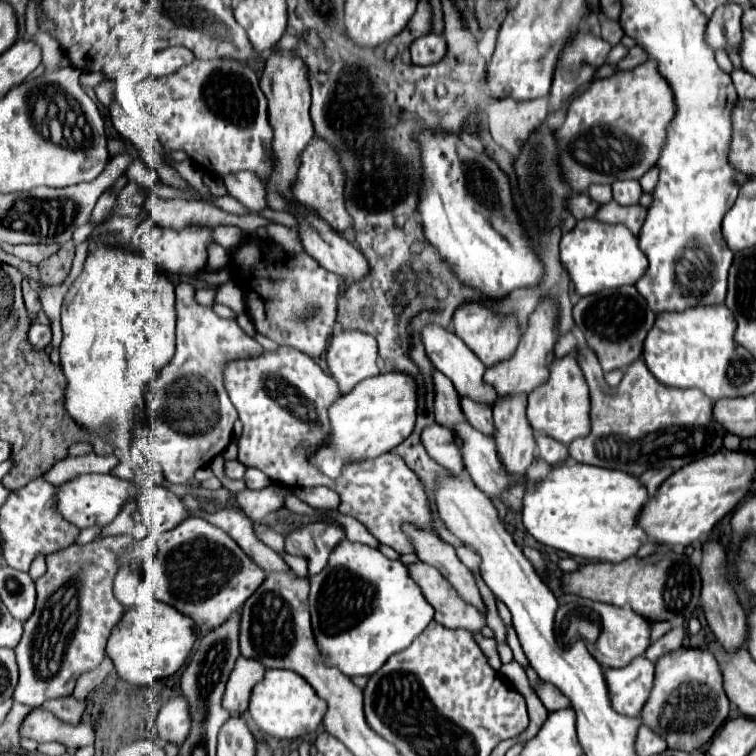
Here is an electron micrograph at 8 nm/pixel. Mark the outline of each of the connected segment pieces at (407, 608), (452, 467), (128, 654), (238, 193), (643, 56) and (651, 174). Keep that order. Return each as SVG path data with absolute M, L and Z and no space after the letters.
M349 539L337 543L337 547L329 555L327 567L319 575L311 577L309 603L313 633L321 653L325 653L327 657L327 665L335 665L347 677L373 675L393 653L407 649L413 639L433 621L433 607L423 597L417 583L409 577L403 563L391 561L381 551Z
M429 425L423 435L423 445L431 459L435 459L441 467L451 471L453 475L465 473L465 465L461 465L461 449L457 441L453 441L453 431L443 425Z
M151 601L143 607L125 611L123 619L115 625L107 641L107 657L113 661L119 679L131 685L155 685L155 679L163 679L179 671L195 645L195 623L181 615L171 605Z
M239 171L239 173L227 175L223 181L225 181L229 195L233 195L247 209L259 213L267 207L267 199L265 199L265 191L263 191L265 185L257 179L257 175L249 173L249 171Z
M637 45L637 47L633 47L633 49L629 51L629 55L627 55L617 67L619 67L619 69L633 69L633 67L645 63L647 59L649 59L649 55L647 55L643 49L639 49L639 45Z
M653 167L651 171L647 171L643 177L641 177L641 187L643 187L643 191L645 193L651 193L653 189L655 189L655 185L657 185L657 177L659 177L659 173L657 173L657 169Z

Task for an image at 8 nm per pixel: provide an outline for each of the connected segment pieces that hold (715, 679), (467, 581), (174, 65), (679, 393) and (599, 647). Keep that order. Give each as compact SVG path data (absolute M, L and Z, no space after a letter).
M681 647L657 659L653 689L641 711L641 721L655 729L655 733L667 741L669 749L701 749L723 725L727 715L729 699L721 685L721 669L707 649Z
M405 525L403 527L405 533L409 533L409 537L415 543L417 549L417 557L429 565L433 565L437 571L441 571L441 575L455 587L455 591L459 593L459 597L463 601L467 601L469 605L477 607L479 613L483 613L483 617L487 615L487 607L479 595L475 577L471 575L471 571L457 559L455 549L445 543L439 541L437 535L433 533L425 533L415 529L413 525Z
M167 47L159 53L155 53L151 61L151 75L165 77L167 73L175 73L181 69L181 65L189 65L189 61L195 61L195 55L185 47Z
M587 345L577 347L577 361L591 389L591 433L587 437L579 437L577 441L569 445L571 459L579 463L587 463L587 465L619 469L619 471L633 473L639 477L641 473L653 467L671 467L677 471L685 463L705 457L705 453L707 455L717 453L723 447L723 435L727 431L721 425L717 425L717 421L713 419L713 411L711 411L713 403L699 389L673 389L673 387L661 385L649 373L645 361L637 359L627 367L621 383L615 389L603 391L603 385L601 387L597 385L597 375L603 375L603 373L597 373L597 357Z
M583 599L583 605L591 607L601 617L601 635L593 645L589 645L589 651L603 669L605 667L625 667L649 647L649 631L651 631L649 621L633 613L633 609L603 605L599 601L589 601L589 599Z

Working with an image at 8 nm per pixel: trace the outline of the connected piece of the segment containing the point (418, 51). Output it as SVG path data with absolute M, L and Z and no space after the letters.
M425 35L411 45L411 61L415 65L433 65L445 57L445 39L441 35Z

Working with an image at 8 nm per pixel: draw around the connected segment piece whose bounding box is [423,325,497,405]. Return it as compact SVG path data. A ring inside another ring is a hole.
M427 325L423 329L423 343L425 343L425 351L429 355L429 359L433 361L433 365L453 381L457 393L461 397L473 397L473 401L481 401L485 405L493 405L493 397L497 397L493 393L493 389L489 389L489 385L485 385L483 381L483 373L485 373L485 365L481 363L481 359L477 359L477 355L453 333L447 331L443 327L437 325Z

